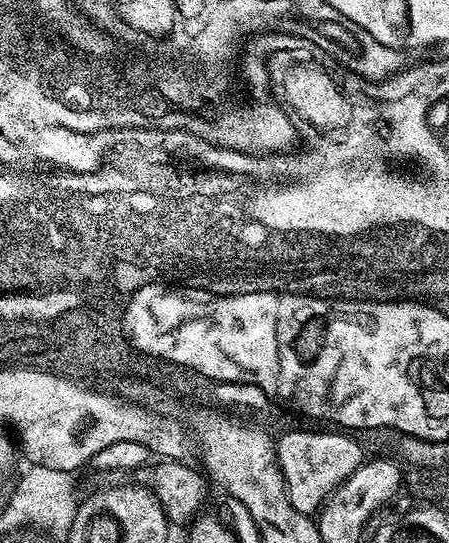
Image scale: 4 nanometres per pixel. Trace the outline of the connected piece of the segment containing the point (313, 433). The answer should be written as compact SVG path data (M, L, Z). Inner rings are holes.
M320 429L290 430L276 439L277 465L285 478L285 488L291 504L310 516L316 515L331 493L356 472L366 461L367 455L361 451L356 437L345 432L320 434ZM349 437L349 438L348 438Z

